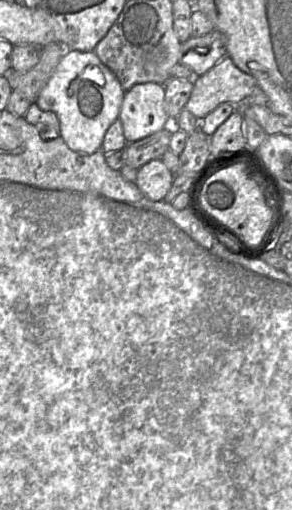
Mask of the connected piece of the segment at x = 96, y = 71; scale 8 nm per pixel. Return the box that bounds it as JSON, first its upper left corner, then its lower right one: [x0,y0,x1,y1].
[34,49,125,154]

